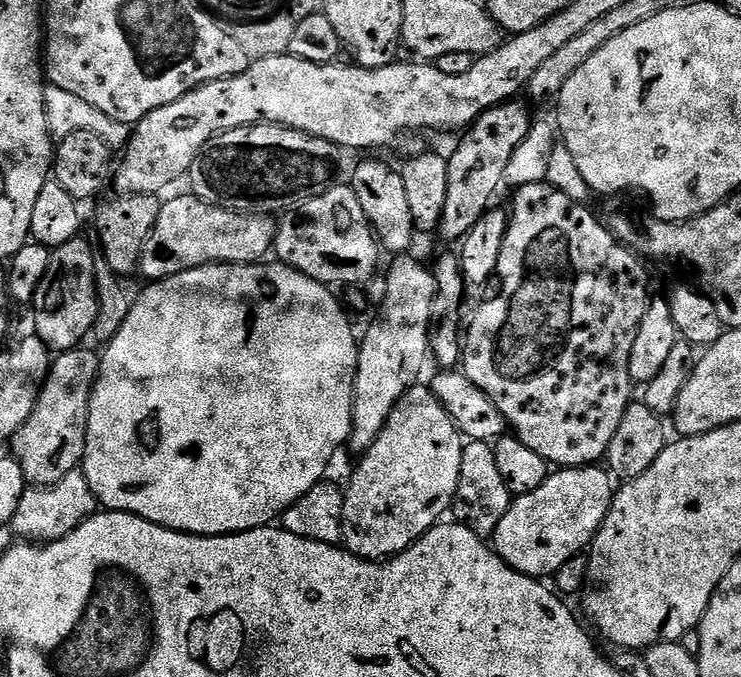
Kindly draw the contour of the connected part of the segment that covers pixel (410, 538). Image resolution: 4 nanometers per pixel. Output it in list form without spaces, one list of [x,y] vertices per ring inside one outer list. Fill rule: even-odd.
[[[412,387],[397,402],[376,441],[359,457],[360,465],[353,470],[348,488],[346,484],[343,489],[342,544],[347,551],[361,556],[363,560],[379,562],[405,552],[412,543],[421,540],[449,515],[452,503],[456,500],[465,441],[450,414],[446,414],[442,402],[438,402],[432,393],[431,387],[420,387]]]

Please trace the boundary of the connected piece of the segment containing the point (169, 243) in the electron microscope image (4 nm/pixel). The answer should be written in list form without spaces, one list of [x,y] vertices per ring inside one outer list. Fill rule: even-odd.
[[[176,196],[173,200],[165,199],[160,205],[160,213],[158,214],[158,222],[154,226],[152,231],[152,237],[146,242],[144,247],[144,253],[140,259],[140,267],[138,269],[139,275],[145,276],[145,281],[155,282],[158,280],[165,280],[168,276],[173,276],[174,274],[182,274],[186,270],[194,270],[195,268],[201,268],[207,264],[258,264],[265,259],[264,256],[273,251],[276,242],[276,226],[277,221],[273,219],[271,215],[268,214],[257,214],[254,212],[237,212],[227,206],[221,206],[219,203],[211,202],[212,204],[207,204],[204,200],[199,200],[196,196]]]

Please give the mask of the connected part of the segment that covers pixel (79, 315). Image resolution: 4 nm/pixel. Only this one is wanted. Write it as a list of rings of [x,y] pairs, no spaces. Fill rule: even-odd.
[[[77,238],[66,242],[61,248],[55,249],[51,253],[48,261],[48,276],[51,279],[43,285],[42,294],[37,295],[34,301],[34,307],[36,307],[34,332],[53,353],[69,352],[71,348],[81,347],[87,341],[84,339],[90,336],[96,327],[96,319],[98,318],[98,294],[96,293],[98,256],[94,248],[93,252],[84,238]]]

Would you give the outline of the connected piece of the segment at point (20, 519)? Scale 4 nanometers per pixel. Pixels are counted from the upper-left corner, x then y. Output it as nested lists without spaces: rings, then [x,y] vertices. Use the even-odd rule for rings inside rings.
[[[77,470],[45,488],[29,486],[22,494],[22,502],[18,502],[10,528],[20,535],[17,537],[21,541],[51,542],[70,534],[70,530],[77,528],[88,517],[95,516],[97,511],[96,496],[90,490],[90,482],[86,482],[83,470]]]

